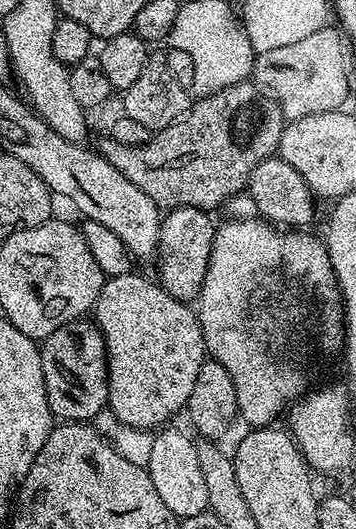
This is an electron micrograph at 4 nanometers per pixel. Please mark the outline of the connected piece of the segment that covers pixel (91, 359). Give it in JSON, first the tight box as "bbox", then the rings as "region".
{"bbox":[40,321,111,420],"region":[[[78,321],[55,329],[55,333],[51,333],[43,340],[40,348],[49,412],[52,413],[54,420],[96,420],[106,410],[105,402],[109,399],[109,379],[111,383],[107,344],[103,341],[101,330],[96,322]]]}

